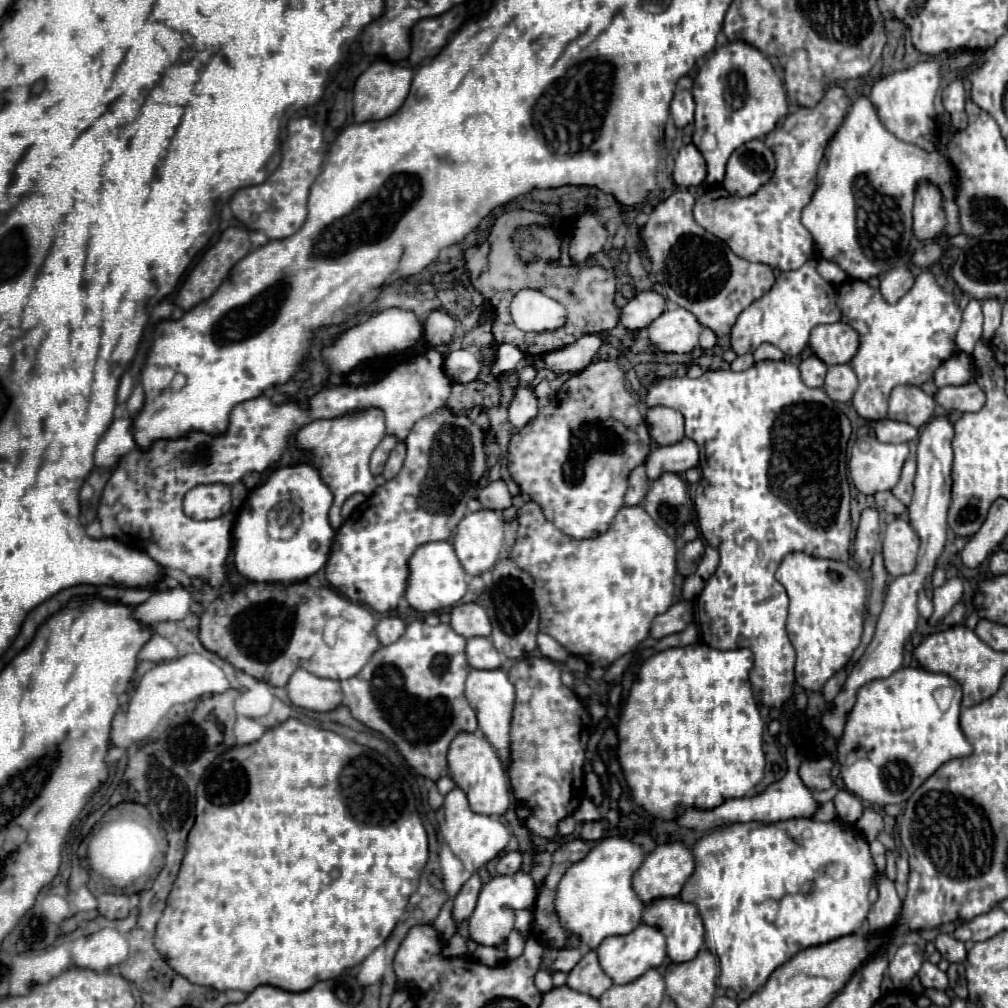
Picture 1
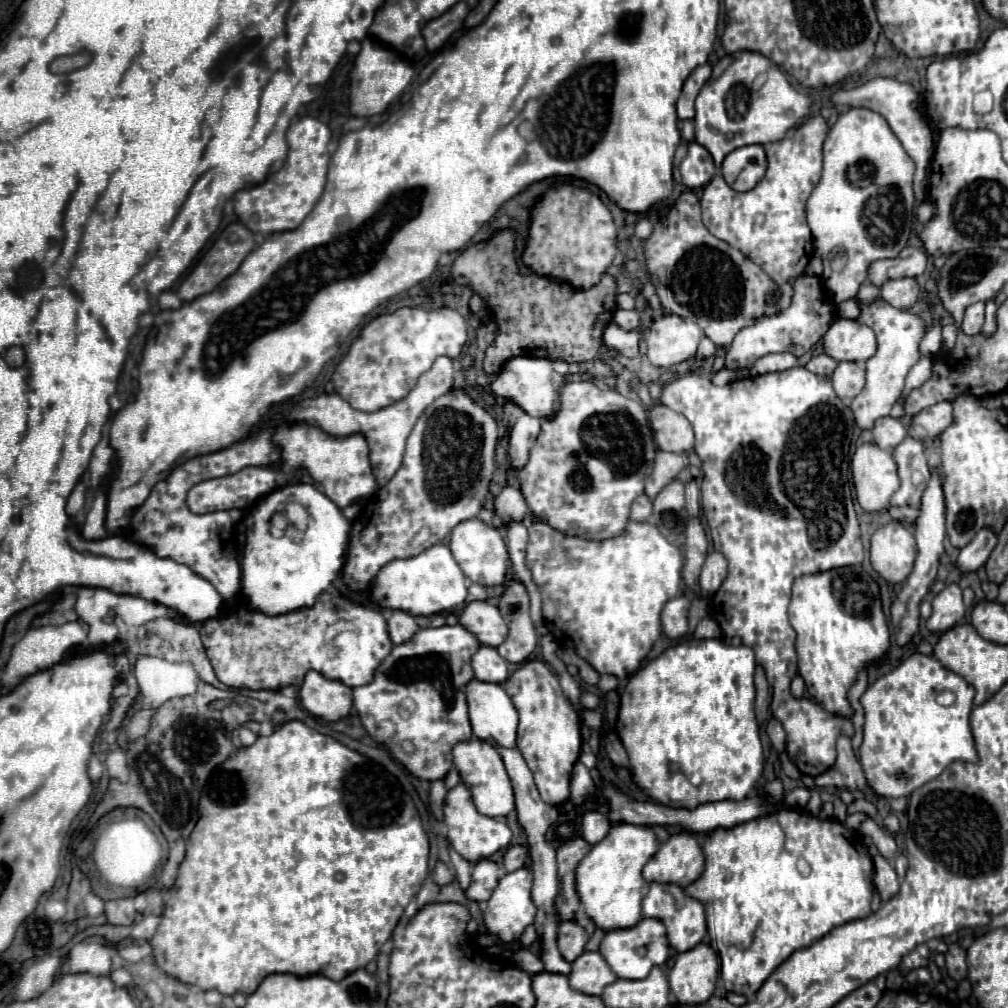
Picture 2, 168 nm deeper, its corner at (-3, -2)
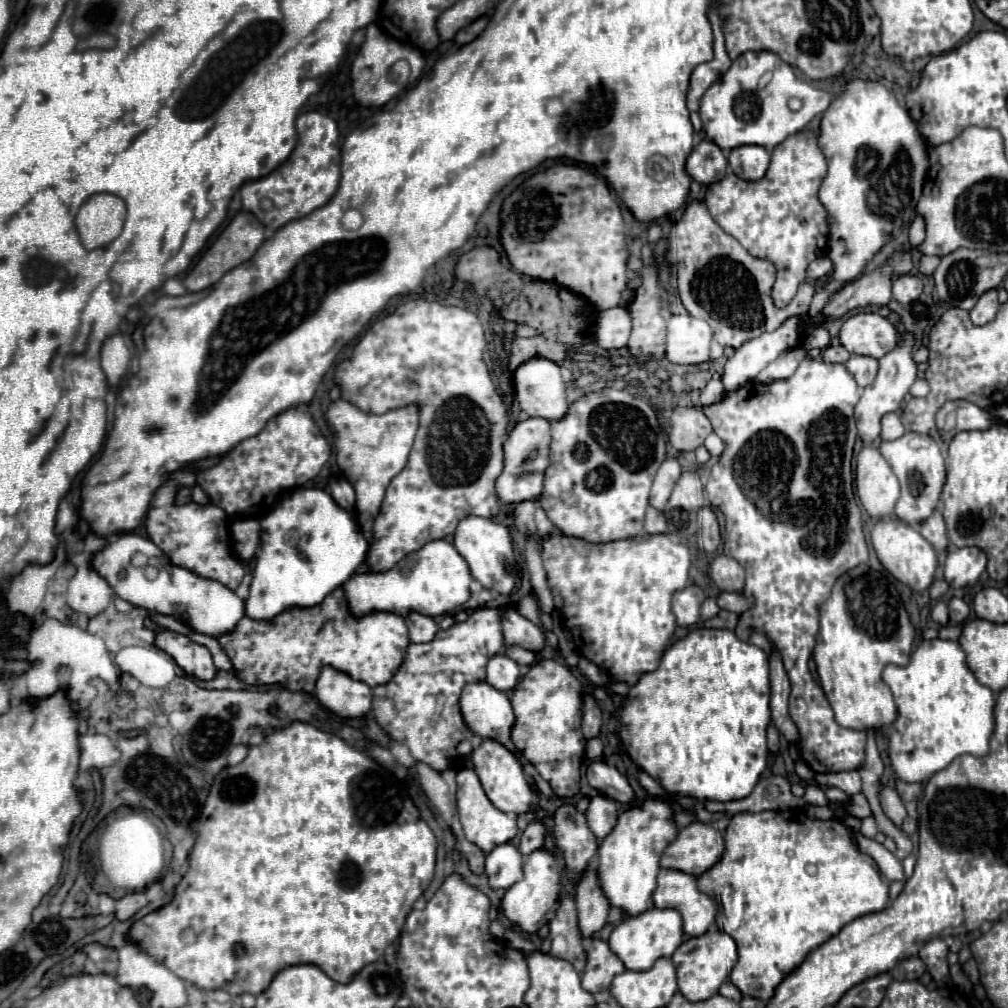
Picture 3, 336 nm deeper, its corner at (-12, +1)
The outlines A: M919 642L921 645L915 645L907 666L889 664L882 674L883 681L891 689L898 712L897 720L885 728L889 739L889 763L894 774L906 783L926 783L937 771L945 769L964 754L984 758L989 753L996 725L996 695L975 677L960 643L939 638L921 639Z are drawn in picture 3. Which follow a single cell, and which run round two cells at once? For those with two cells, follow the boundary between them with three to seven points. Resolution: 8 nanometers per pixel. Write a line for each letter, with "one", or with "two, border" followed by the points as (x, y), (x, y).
A: one

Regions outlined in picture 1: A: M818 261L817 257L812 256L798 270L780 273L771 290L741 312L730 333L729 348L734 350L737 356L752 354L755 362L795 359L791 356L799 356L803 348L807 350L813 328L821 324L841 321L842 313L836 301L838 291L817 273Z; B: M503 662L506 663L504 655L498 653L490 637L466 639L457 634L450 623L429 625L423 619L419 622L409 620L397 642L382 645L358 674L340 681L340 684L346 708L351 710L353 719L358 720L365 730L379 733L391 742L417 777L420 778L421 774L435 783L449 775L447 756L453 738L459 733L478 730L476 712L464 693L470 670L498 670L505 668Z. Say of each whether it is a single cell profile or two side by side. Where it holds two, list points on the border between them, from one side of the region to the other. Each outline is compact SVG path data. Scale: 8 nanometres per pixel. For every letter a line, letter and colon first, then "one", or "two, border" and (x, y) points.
A: two, border (752, 355), (762, 343), (767, 342), (775, 345), (787, 358)
B: two, border (467, 639), (465, 656), (472, 668)

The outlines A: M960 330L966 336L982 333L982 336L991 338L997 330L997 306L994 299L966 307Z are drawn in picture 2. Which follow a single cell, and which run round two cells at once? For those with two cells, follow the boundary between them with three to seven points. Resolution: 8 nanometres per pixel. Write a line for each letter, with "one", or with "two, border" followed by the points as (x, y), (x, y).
A: two, border (985, 302), (984, 322), (980, 330), (981, 332)

